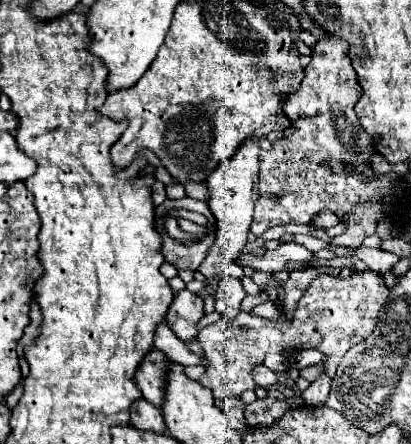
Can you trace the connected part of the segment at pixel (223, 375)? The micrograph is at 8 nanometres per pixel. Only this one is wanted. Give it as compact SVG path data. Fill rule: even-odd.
M359 272L347 280L319 274L303 292L291 320L277 322L265 318L251 318L251 312L241 312L227 322L227 328L207 326L197 340L209 362L207 372L199 384L213 390L215 398L237 398L243 392L255 390L257 385L251 370L263 362L267 352L297 354L315 348L325 356L343 356L351 346L363 342L377 326L377 316L389 298L389 288L377 272Z

